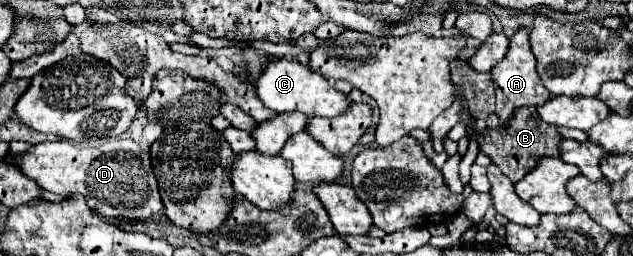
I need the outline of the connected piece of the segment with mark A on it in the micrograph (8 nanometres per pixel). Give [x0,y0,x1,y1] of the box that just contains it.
[490,29,550,125]

